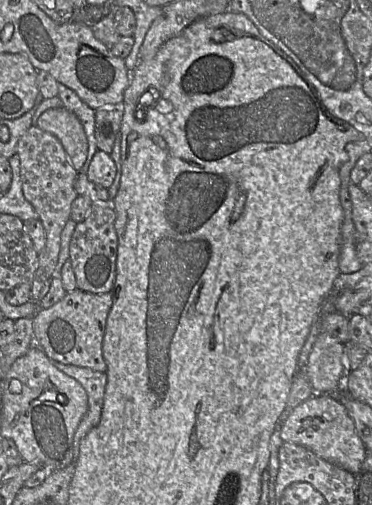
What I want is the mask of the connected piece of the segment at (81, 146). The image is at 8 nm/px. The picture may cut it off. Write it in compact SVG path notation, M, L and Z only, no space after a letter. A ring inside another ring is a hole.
M65 107L52 108L42 113L36 126L60 141L73 168L80 172L88 155L88 141L77 116Z

